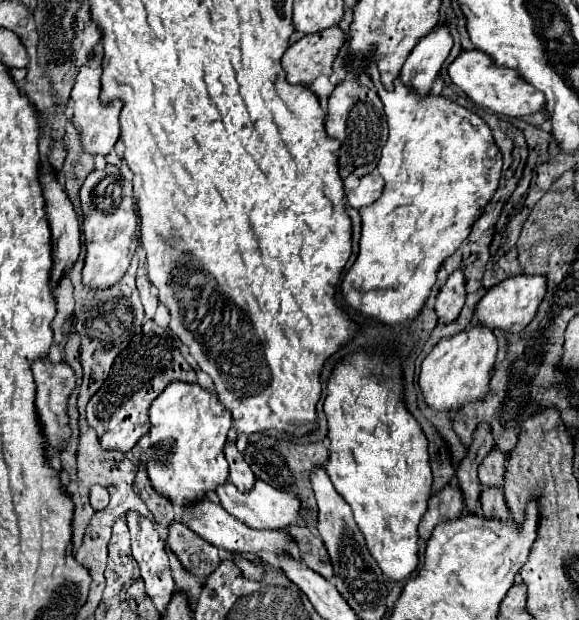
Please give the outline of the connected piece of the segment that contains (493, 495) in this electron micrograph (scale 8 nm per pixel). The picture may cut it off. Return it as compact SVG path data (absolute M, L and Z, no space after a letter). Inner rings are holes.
M484 489L480 497L480 505L482 505L480 515L486 519L496 519L496 521L510 519L508 507L504 501L504 493L500 489Z

